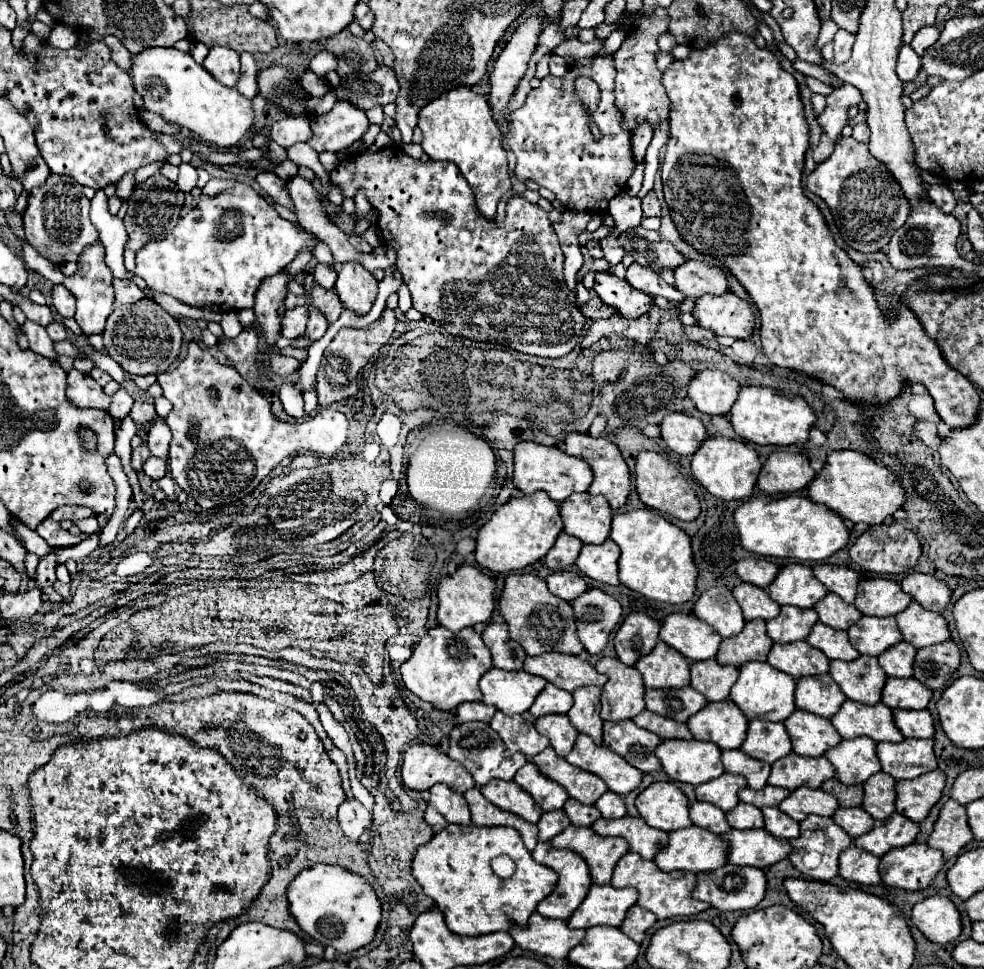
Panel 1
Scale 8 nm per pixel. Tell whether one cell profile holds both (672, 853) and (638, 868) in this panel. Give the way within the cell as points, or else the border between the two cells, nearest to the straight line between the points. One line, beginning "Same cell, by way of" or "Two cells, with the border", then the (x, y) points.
Two cells, with the border (653, 861), (656, 864), (656, 867), (659, 868), (659, 870), (662, 870), (663, 872), (672, 872), (675, 870), (680, 870), (696, 873)

